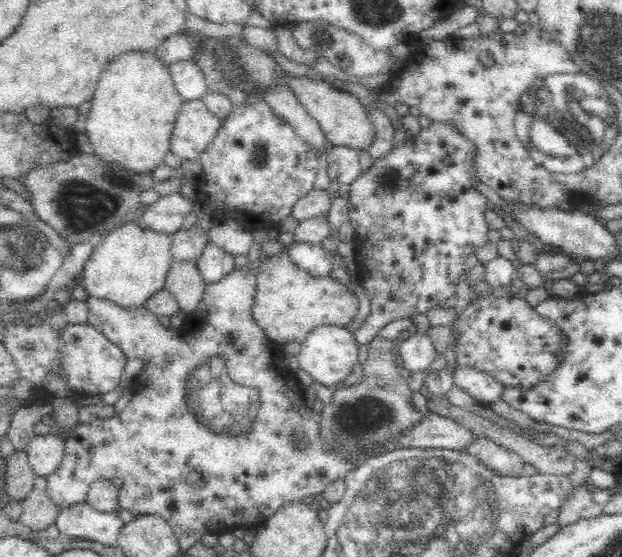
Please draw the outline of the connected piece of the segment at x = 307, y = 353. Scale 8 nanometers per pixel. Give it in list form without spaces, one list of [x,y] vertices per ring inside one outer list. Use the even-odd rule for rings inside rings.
[[[320,326],[313,329],[300,345],[298,368],[327,388],[338,386],[351,374],[353,367],[358,365],[358,344],[355,342],[354,333],[346,327]]]

